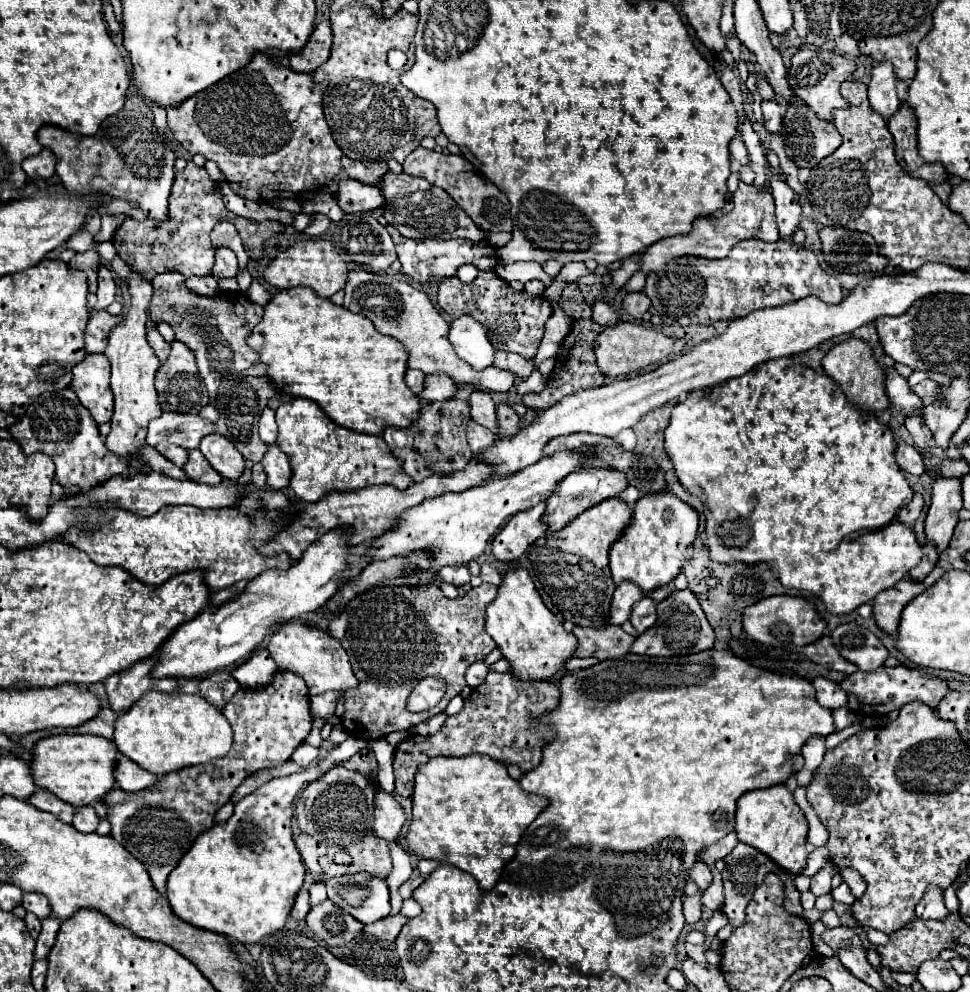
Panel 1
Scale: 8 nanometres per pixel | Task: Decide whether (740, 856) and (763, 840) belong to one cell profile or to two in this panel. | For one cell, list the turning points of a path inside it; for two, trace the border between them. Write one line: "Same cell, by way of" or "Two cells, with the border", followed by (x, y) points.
Two cells, with the border (739, 841), (761, 850), (783, 869)

